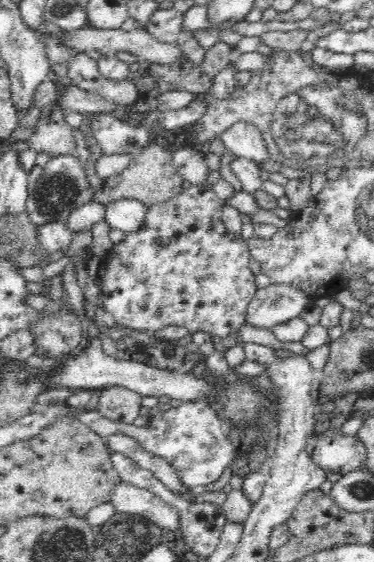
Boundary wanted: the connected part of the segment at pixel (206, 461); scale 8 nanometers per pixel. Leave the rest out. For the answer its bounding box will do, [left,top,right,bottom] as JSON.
[79,402,235,486]

